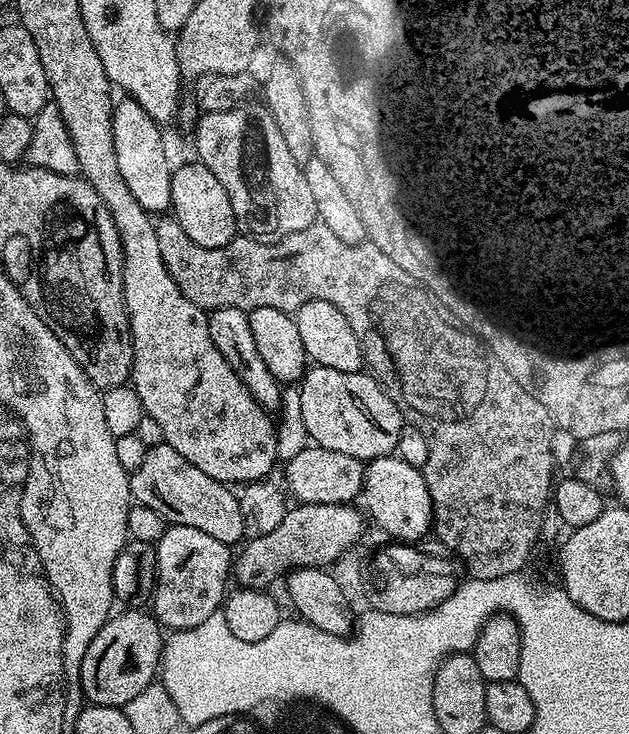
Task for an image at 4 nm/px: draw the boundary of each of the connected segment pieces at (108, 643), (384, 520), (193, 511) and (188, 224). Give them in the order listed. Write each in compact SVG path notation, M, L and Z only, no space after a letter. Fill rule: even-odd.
M148 610L120 611L94 634L82 658L80 691L88 704L123 709L130 698L149 688L161 671L166 632L160 621Z
M383 456L367 461L364 469L363 507L367 515L376 519L382 531L396 542L420 542L433 531L430 490L426 490L426 478L421 469L402 462L399 456ZM368 507L368 508L367 508ZM372 515L372 516L371 516Z
M169 444L150 448L142 466L130 473L130 483L133 501L158 510L169 525L194 526L194 530L202 530L229 546L239 545L245 539L239 495L229 485L210 478L210 474L202 474L198 466L186 462Z
M199 162L184 164L177 167L172 174L170 182L172 207L171 215L198 242L203 248L221 248L238 235L236 219L234 218L234 206L230 206L230 194L226 194L222 182L206 170L206 166Z

